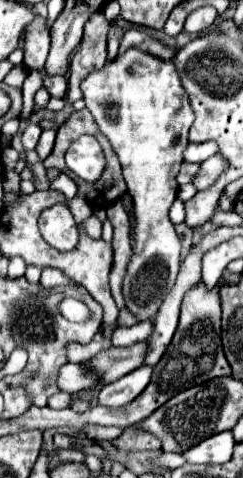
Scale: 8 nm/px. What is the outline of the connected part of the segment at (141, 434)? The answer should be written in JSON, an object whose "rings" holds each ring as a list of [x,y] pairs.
{"rings":[[[127,427],[121,437],[111,441],[113,447],[117,449],[125,449],[125,451],[159,451],[159,439],[143,429],[135,429],[135,427]]]}

